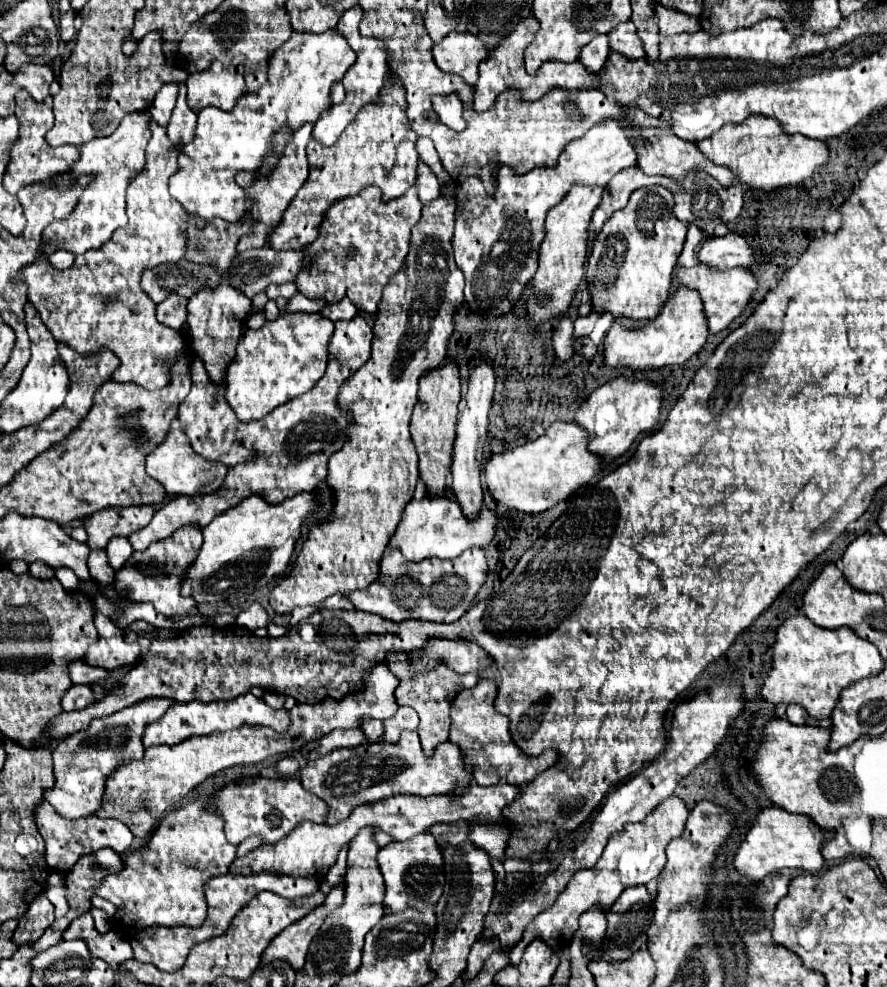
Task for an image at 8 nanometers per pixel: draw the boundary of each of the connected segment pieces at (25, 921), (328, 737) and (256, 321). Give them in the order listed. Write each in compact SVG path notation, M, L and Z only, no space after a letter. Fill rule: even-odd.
M40 894L38 898L34 898L34 902L28 906L24 916L20 918L20 924L18 924L12 940L18 946L32 944L44 934L44 930L52 922L54 922L54 906L44 894Z
M335 729L322 737L322 743L327 744L327 753L338 748L354 747L356 744L368 744L364 734L356 729Z
M252 310L252 312L246 316L244 326L246 326L246 328L252 328L252 330L258 330L264 322L266 322L264 312L260 312L260 310Z

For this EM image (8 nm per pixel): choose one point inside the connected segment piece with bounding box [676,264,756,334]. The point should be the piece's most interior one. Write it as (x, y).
(724, 293)

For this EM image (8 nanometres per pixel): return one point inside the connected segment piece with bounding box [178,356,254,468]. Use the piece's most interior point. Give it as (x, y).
(210, 423)

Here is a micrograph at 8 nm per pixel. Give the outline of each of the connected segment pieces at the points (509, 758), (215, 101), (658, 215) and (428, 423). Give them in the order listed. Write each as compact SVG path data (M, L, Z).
M480 678L474 688L462 690L456 694L452 706L450 706L450 742L456 744L462 752L462 762L466 770L472 768L472 780L480 786L492 786L498 782L498 778L506 778L506 782L520 786L524 782L530 782L540 772L550 768L556 762L556 752L547 749L544 754L530 758L522 754L522 750L514 744L508 732L508 718L498 714L494 710L496 700L496 682L490 678Z
M212 62L208 70L190 74L186 86L188 86L188 106L196 114L206 106L232 110L238 98L246 94L244 78L238 72L232 72L222 62Z
M662 186L640 188L630 196L630 202L620 212L604 224L604 228L594 236L592 254L586 266L586 280L592 296L592 304L596 310L610 310L614 316L626 318L656 318L658 308L666 302L672 270L682 252L682 244L686 238L686 222L680 222L672 214L672 194Z
M446 362L446 366L432 370L428 376L420 380L418 396L420 396L420 402L414 406L414 414L410 420L410 434L420 456L420 462L418 462L420 480L426 484L428 494L444 496L448 488L446 476L452 464L452 444L456 436L454 428L456 428L456 414L458 414L458 402L460 402L458 366L454 362Z

